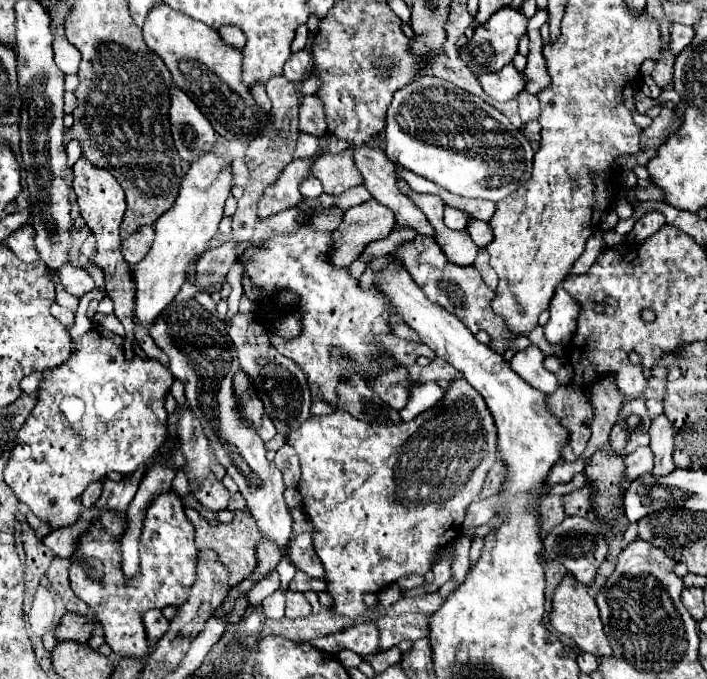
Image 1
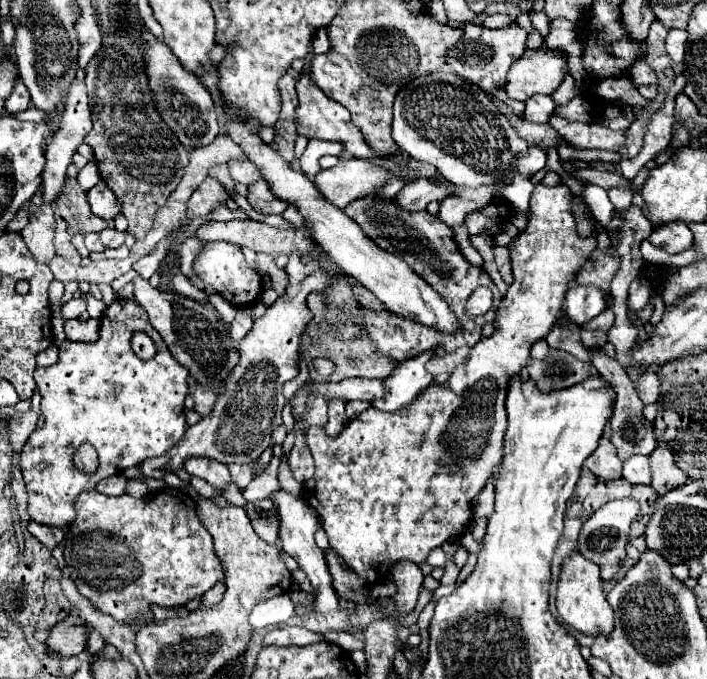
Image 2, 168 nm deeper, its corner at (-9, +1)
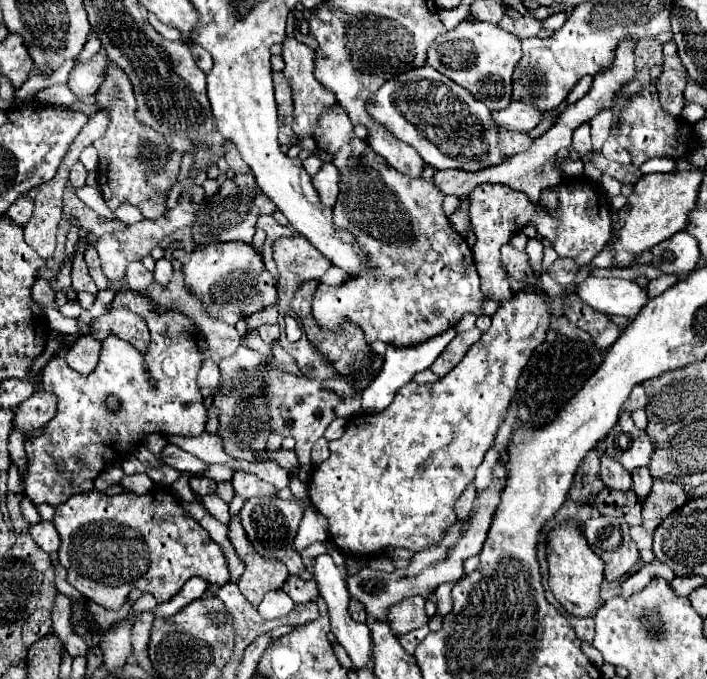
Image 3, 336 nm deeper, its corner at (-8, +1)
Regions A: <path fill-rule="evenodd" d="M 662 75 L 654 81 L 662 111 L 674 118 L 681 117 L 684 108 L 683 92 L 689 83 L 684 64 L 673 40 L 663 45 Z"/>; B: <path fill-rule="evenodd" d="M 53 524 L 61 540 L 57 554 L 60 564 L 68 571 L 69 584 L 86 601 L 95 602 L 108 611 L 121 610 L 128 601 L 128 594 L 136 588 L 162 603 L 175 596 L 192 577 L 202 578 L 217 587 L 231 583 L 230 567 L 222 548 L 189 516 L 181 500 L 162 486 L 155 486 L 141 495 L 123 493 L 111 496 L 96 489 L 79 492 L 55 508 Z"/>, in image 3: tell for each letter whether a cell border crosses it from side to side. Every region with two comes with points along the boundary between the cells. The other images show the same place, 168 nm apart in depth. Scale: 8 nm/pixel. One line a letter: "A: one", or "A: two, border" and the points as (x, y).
A: one
B: one

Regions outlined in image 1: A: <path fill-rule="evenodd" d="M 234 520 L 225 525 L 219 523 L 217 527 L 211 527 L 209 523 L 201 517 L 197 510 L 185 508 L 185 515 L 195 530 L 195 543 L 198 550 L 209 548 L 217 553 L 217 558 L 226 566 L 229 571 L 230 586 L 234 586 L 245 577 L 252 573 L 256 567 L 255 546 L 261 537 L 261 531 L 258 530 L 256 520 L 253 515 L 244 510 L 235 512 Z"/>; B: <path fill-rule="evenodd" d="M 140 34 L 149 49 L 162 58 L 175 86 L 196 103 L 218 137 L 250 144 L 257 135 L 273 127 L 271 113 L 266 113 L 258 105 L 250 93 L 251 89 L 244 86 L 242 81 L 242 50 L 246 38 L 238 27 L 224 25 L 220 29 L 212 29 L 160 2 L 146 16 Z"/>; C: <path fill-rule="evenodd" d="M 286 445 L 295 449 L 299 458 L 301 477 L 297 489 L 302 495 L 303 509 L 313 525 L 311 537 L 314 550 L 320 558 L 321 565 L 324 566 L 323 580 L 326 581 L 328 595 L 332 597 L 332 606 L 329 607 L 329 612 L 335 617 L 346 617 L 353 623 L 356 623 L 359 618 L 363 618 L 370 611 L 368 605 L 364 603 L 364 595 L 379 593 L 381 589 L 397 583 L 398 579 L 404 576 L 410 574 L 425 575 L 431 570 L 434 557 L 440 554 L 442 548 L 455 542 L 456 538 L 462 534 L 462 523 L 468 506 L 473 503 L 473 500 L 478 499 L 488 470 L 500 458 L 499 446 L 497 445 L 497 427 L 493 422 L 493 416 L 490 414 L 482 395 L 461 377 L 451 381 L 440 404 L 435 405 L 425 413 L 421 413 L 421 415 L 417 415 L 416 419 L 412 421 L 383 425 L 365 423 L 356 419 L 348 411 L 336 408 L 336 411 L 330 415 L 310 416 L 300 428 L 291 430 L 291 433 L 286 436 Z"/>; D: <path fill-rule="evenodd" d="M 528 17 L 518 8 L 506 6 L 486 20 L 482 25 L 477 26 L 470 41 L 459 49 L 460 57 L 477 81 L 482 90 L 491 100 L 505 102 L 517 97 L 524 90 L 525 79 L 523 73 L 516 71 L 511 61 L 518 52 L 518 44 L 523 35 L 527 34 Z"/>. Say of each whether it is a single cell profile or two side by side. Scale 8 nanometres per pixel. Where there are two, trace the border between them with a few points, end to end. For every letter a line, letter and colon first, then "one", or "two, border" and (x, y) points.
A: one
B: two, border (217, 29), (217, 33), (225, 42), (241, 50)
C: one
D: two, border (510, 62), (499, 70), (484, 72), (477, 76)

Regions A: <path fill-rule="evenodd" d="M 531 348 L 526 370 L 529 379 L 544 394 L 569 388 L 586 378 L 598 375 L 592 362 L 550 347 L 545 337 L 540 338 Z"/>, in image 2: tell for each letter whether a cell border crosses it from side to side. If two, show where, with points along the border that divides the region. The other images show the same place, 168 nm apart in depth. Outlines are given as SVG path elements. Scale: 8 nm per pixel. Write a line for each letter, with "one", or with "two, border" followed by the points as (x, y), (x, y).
A: two, border (550, 347), (543, 359), (530, 357)

